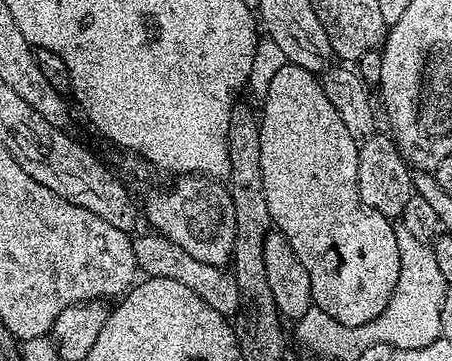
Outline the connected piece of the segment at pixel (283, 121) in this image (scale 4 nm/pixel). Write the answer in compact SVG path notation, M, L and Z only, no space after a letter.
M287 62L271 78L269 88L266 89L266 95L262 100L262 106L264 106L264 115L259 116L260 144L262 145L262 157L260 158L262 161L262 189L266 193L266 209L270 209L270 217L275 230L281 231L286 241L290 241L290 249L294 249L298 261L302 261L302 265L306 268L306 273L310 277L313 304L318 309L322 309L322 313L334 317L334 321L347 327L366 325L366 321L374 321L374 317L378 317L378 313L386 309L394 293L394 285L398 285L398 241L396 240L396 227L393 226L390 219L383 216L382 213L375 212L374 209L367 208L359 199L358 153L360 148L358 140L350 133L350 129L346 129L342 117L338 117L338 109L330 105L330 97L326 97L323 82L313 72L293 63Z

